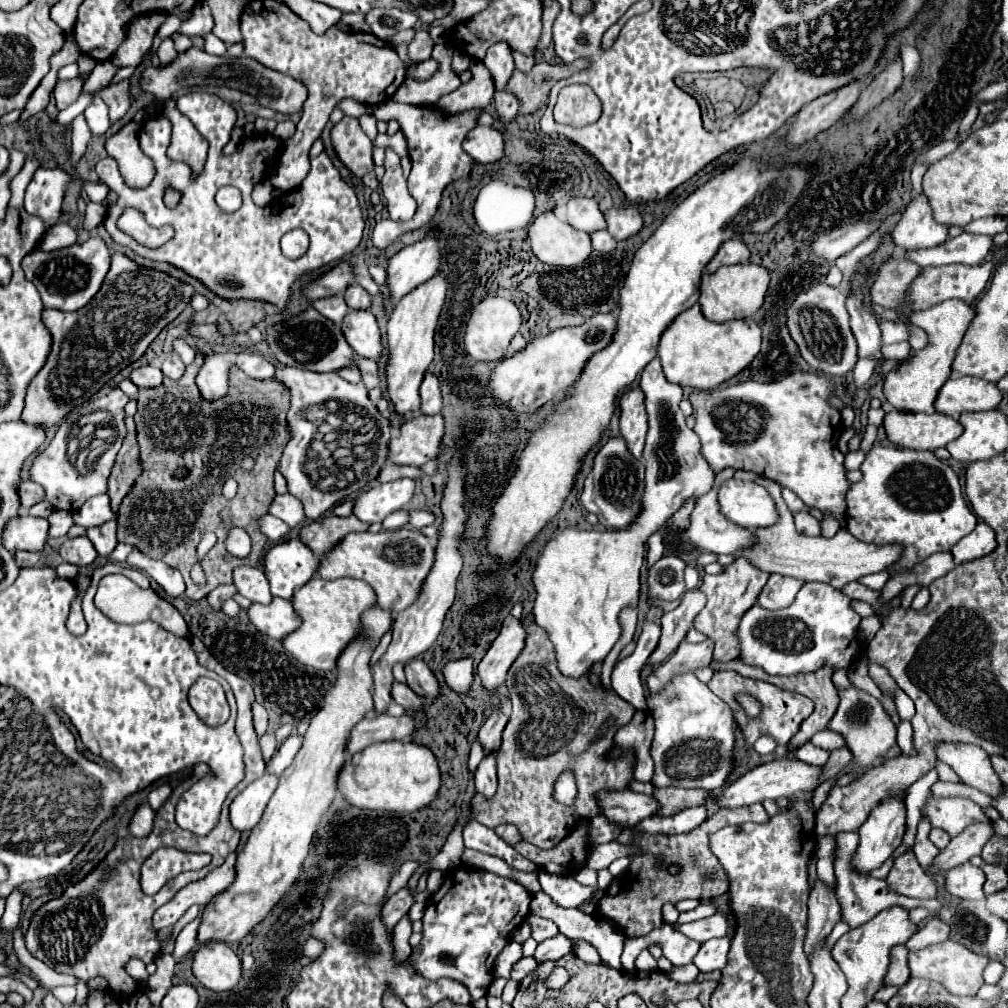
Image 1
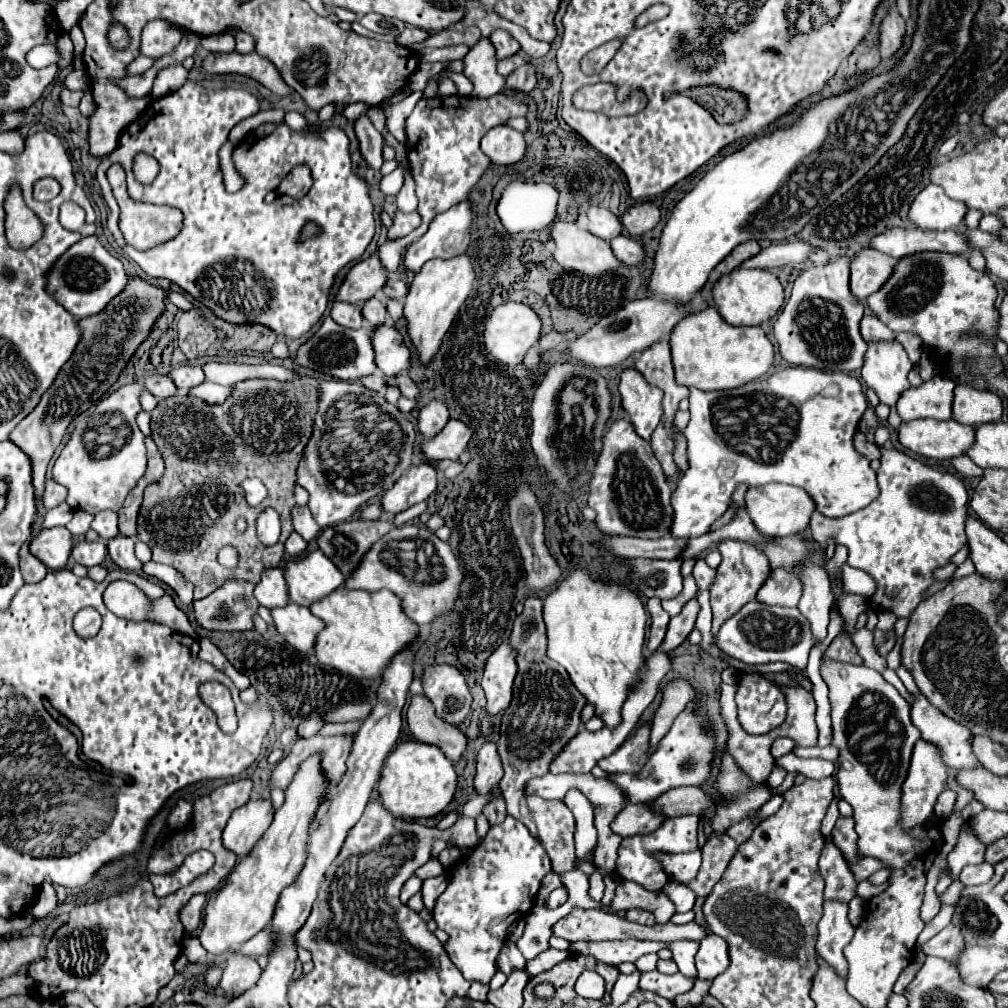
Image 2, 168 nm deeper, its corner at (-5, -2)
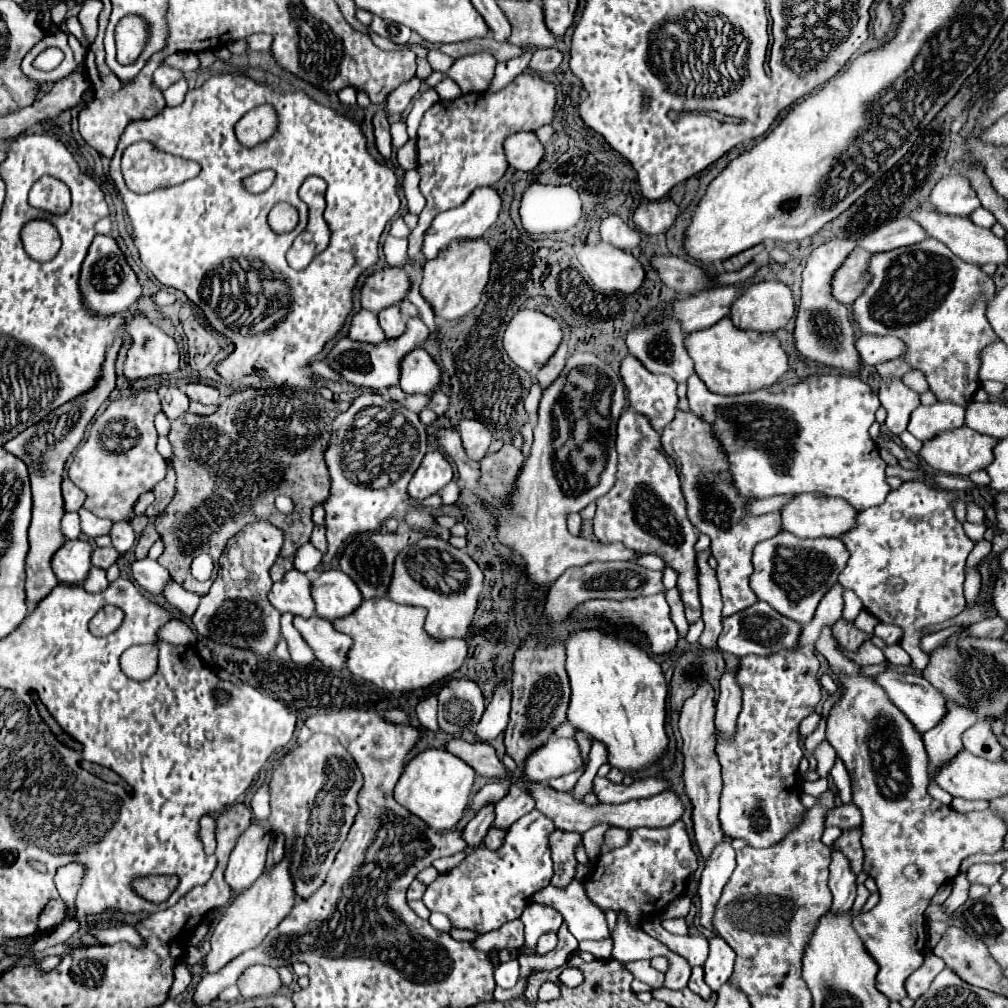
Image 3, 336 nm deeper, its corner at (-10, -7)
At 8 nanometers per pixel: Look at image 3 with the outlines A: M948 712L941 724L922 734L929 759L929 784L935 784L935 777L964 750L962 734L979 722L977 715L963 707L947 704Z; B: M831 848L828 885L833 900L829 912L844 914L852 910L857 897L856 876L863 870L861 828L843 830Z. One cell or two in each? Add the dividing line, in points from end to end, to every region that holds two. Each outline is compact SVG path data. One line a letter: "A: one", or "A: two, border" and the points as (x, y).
A: one
B: two, border (833, 850), (838, 850), (845, 857), (850, 870), (856, 875)

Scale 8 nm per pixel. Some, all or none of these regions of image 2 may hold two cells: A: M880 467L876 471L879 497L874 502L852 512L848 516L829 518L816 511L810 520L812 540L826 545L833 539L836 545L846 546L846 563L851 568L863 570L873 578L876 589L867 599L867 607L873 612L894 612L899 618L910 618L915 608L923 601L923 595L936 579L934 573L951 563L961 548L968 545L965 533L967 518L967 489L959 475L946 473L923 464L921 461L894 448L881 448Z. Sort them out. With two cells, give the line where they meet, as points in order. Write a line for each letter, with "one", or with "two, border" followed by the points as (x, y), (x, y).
A: one

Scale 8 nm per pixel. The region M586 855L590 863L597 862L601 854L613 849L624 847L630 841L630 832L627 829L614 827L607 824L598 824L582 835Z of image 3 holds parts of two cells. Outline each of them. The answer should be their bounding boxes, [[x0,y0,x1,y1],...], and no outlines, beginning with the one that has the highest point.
[[582,824,610,864],[601,826,630,854]]

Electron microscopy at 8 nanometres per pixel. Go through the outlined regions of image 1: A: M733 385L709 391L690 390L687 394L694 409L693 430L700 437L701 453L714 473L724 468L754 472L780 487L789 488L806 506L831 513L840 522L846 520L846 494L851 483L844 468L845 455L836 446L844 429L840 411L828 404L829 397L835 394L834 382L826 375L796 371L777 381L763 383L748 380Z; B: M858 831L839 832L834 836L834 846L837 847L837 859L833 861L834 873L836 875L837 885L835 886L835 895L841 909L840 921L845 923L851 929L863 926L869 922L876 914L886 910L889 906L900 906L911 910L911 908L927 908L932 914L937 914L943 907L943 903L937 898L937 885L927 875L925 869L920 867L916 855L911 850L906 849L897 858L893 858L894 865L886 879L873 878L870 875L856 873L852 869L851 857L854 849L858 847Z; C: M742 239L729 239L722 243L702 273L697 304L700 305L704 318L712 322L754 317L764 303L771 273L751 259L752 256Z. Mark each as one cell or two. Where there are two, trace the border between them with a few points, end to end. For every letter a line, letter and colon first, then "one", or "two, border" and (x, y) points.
A: one
B: two, border (885, 880), (886, 887), (889, 890), (901, 895), (922, 900), (936, 897)
C: two, border (751, 259), (740, 263), (721, 265), (712, 272), (705, 271)

